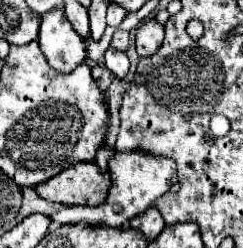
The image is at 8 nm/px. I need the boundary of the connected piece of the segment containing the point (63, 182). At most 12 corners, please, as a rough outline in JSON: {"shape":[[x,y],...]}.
{"shape":[[96,163],[64,169],[36,191],[52,201],[102,205],[110,171]]}

